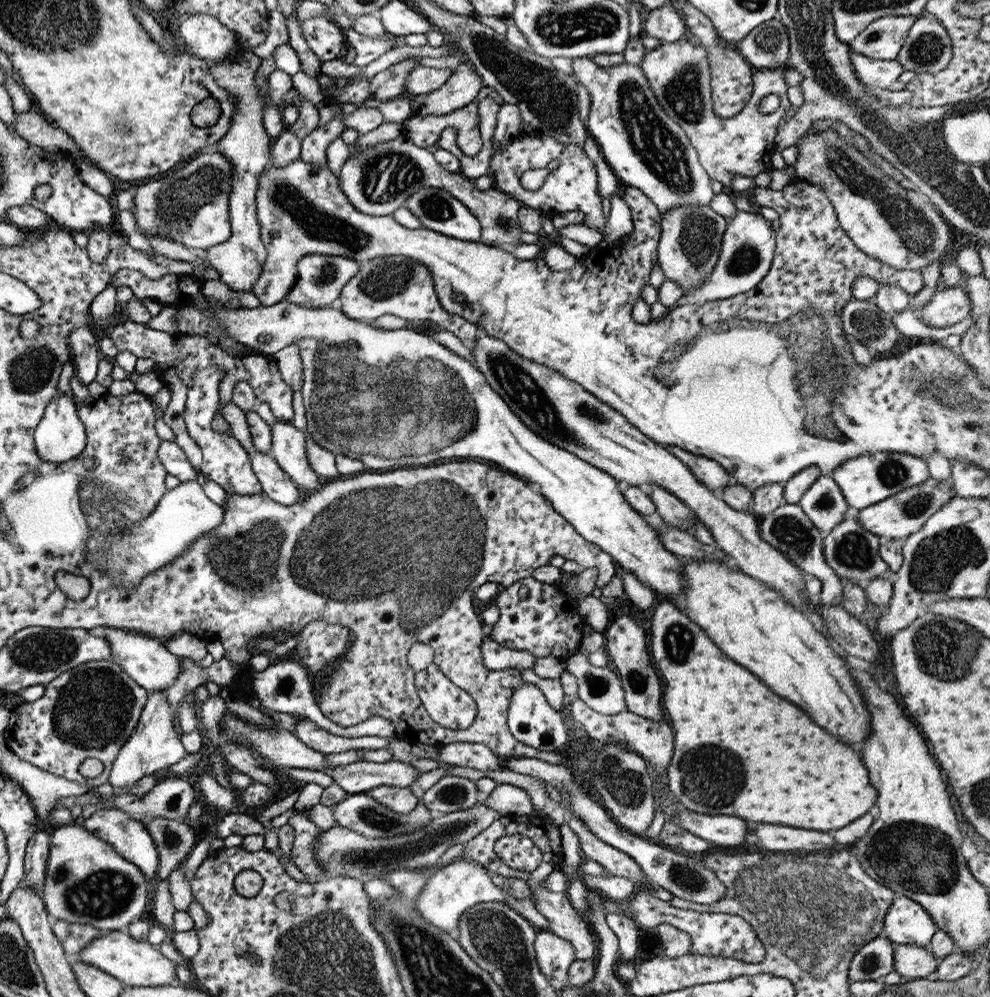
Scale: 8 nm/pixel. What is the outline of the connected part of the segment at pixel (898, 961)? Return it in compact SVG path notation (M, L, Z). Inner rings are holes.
M901 944L893 948L893 968L904 980L925 978L937 964L927 948L917 944Z

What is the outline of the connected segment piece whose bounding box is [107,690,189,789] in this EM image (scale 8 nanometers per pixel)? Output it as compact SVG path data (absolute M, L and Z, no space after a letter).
M155 690L146 695L146 702L141 709L137 724L129 738L121 745L112 762L107 782L112 787L126 787L137 782L143 776L152 775L188 754L179 740L179 732L173 722L172 708L165 699L164 692Z

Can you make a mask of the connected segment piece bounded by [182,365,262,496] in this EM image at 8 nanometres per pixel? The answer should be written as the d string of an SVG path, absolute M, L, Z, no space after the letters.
M209 365L209 367L197 369L190 376L189 389L186 390L182 419L187 434L191 437L191 440L195 441L202 454L199 472L207 475L209 480L219 484L227 495L251 496L262 494L259 481L253 474L251 465L249 465L247 451L233 438L233 435L227 435L225 432L215 432L211 428L213 413L219 407L218 386L223 376L225 376L225 371L221 367Z

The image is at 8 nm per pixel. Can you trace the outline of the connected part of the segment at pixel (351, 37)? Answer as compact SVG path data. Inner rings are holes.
M339 26L339 30L341 30L341 35L343 35L346 44L356 52L352 64L357 68L364 67L396 46L397 37L389 32L383 34L383 38L373 38L373 36L363 36L363 34L355 32L352 28Z

